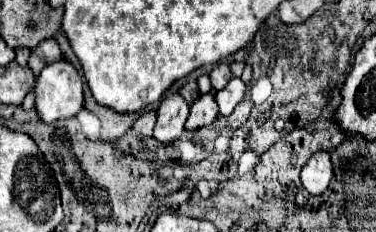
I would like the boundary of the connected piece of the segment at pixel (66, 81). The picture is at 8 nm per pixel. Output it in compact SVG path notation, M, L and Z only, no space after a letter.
M59 59L39 73L35 109L43 123L75 117L83 109L83 79L71 63Z

